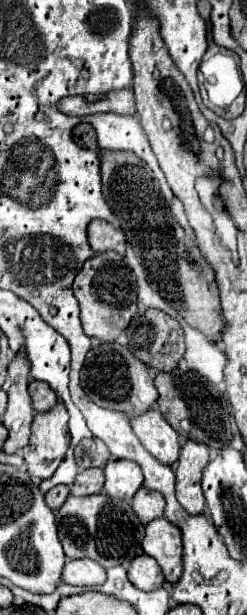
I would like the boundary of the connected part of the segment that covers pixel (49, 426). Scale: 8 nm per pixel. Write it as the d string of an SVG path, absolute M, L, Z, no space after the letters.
M59 400L55 408L35 414L31 422L31 438L23 448L27 472L41 480L47 480L55 474L59 464L65 458L69 448L69 430L67 430L69 414Z

